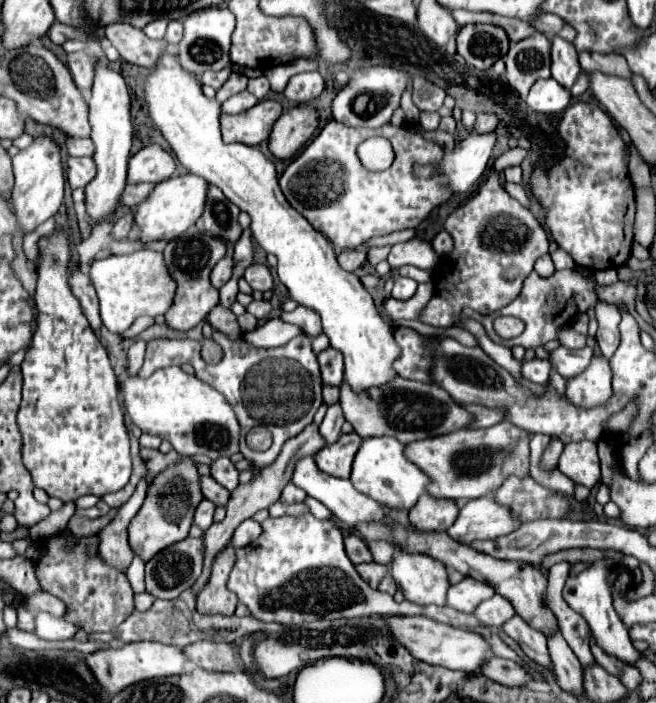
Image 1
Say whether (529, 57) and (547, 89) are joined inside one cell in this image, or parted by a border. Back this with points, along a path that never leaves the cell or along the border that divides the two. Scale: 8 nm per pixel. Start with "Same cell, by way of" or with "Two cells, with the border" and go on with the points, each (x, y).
Two cells, with the border (524, 99), (526, 99), (527, 94), (531, 89), (531, 86), (533, 86), (533, 84), (537, 80), (547, 79), (551, 77)

